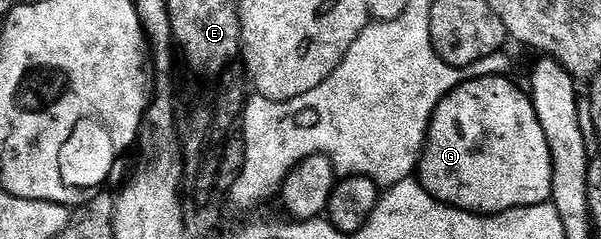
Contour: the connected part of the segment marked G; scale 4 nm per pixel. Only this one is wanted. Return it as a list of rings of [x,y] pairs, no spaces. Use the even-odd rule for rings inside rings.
[[[507,76],[499,77],[476,77],[473,81],[464,81],[454,91],[450,91],[438,103],[438,107],[432,116],[432,122],[428,128],[428,140],[424,142],[424,152],[420,154],[418,166],[418,180],[422,188],[434,199],[438,199],[444,205],[452,205],[455,209],[461,209],[467,213],[491,215],[493,213],[505,213],[511,209],[525,209],[531,205],[543,205],[552,199],[552,156],[550,147],[546,143],[546,135],[542,135],[542,123],[538,123],[538,115],[532,106],[532,98],[527,92],[524,93],[508,81]]]

